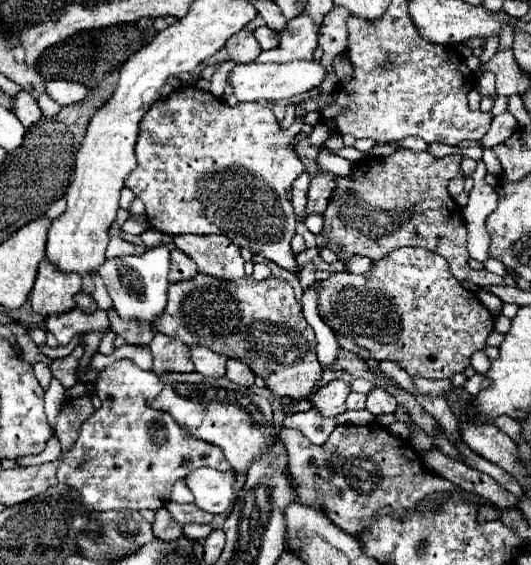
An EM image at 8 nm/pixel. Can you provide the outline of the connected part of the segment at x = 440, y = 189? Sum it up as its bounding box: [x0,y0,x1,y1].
[321,149,503,287]

